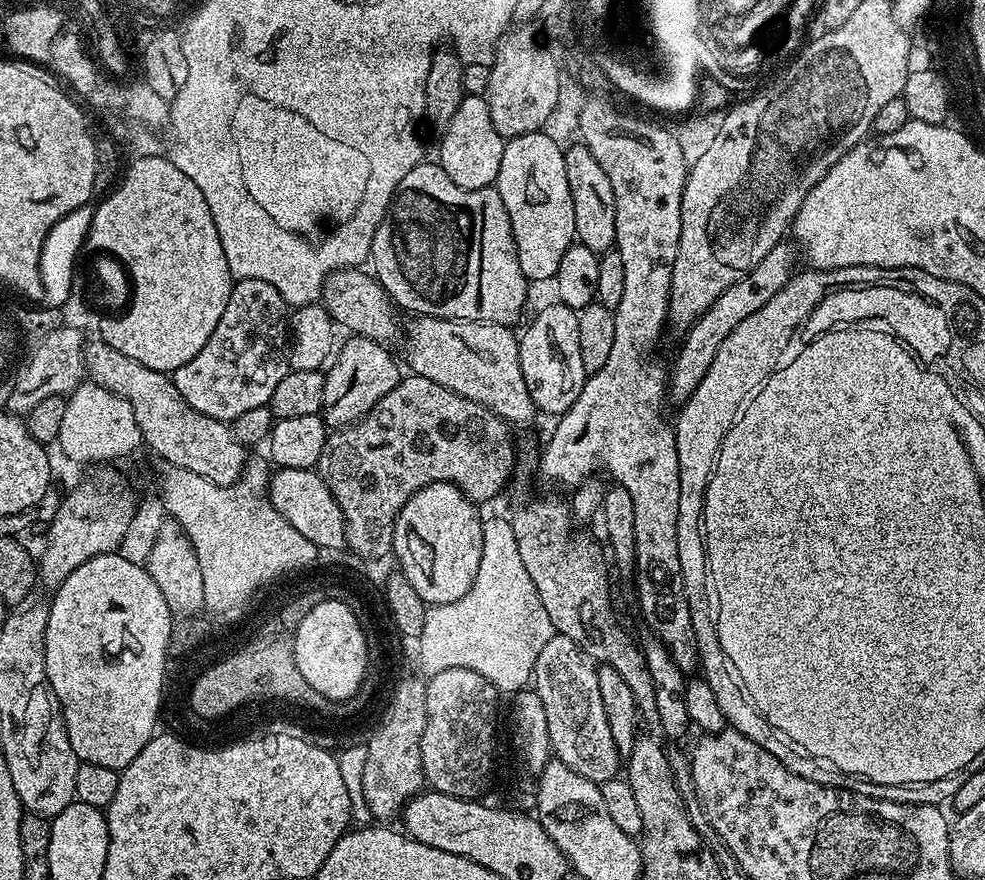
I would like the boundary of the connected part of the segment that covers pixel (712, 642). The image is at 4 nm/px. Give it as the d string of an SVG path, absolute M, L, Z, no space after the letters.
M835 268L832 272L821 272L819 270L804 270L799 274L793 275L788 284L782 290L778 290L778 294L774 294L774 298L770 298L770 302L766 302L766 306L762 306L762 310L754 310L754 314L750 314L750 318L746 318L746 322L742 322L736 327L735 330L730 330L730 334L726 338L726 342L722 342L722 346L718 346L718 354L714 358L713 364L710 365L710 370L706 370L706 378L702 378L702 382L698 384L698 390L694 392L680 409L680 421L675 421L674 427L676 430L676 445L680 451L680 537L678 538L678 554L680 555L680 561L682 562L682 578L684 579L684 589L688 592L688 605L690 606L690 618L694 622L694 638L698 638L698 654L700 655L699 671L702 673L702 679L708 683L710 690L714 690L714 698L718 698L718 706L722 706L722 714L726 721L727 727L734 729L736 732L742 734L746 738L750 738L750 742L758 742L758 746L762 746L762 750L770 750L770 754L774 754L774 758L778 758L778 762L782 762L782 766L789 768L794 774L798 774L802 778L810 778L810 782L818 782L819 784L830 784L833 786L843 785L845 788L849 788L854 794L862 794L866 798L878 798L879 800L885 800L886 802L898 802L899 804L935 804L941 803L940 799L950 798L958 790L961 777L959 775L947 776L941 780L934 782L914 782L913 784L899 784L898 786L890 786L889 784L875 784L873 780L866 780L858 776L845 776L842 772L837 772L835 768L821 762L817 756L804 751L799 744L794 743L784 731L778 730L774 726L770 726L770 722L766 722L766 718L762 718L762 714L754 706L754 702L749 698L748 693L744 691L740 676L734 670L734 662L730 662L730 658L726 658L726 654L722 650L722 642L718 638L718 626L716 625L716 598L713 589L710 587L712 584L712 574L708 571L708 555L704 553L704 499L706 498L706 490L708 489L708 483L712 477L712 472L716 468L716 460L720 456L720 448L724 445L724 435L726 435L731 428L734 427L737 422L742 418L742 414L746 414L746 410L750 406L750 402L754 402L754 398L758 393L764 389L764 384L767 380L776 373L777 368L781 367L782 361L785 359L784 351L792 344L792 335L796 331L801 331L802 325L807 321L808 315L812 313L815 308L822 302L822 298L829 292L836 292L839 288L853 287L854 280L851 280L849 269L847 268Z

